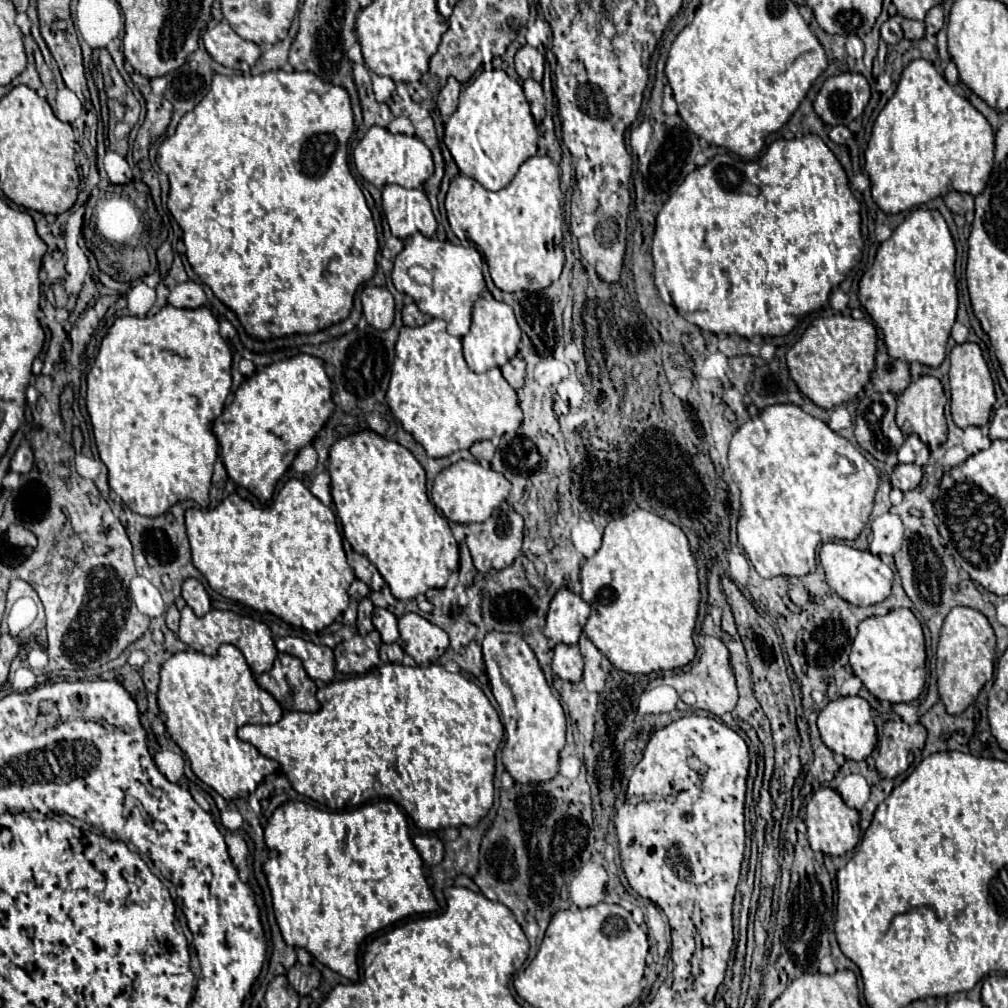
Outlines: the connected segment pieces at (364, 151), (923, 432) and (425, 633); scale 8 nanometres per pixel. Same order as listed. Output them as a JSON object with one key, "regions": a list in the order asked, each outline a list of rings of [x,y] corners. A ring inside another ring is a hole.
{"regions":[[[[373,126],[353,150],[357,172],[377,188],[399,184],[403,188],[419,188],[433,174],[433,156],[417,136],[391,134],[387,128]]],[[[919,376],[897,396],[897,426],[905,436],[917,434],[927,446],[939,446],[947,440],[947,422],[945,422],[945,392],[935,376]]],[[[415,612],[403,614],[399,618],[399,632],[401,632],[401,642],[399,642],[401,648],[417,664],[437,662],[439,656],[449,646],[447,632]]]]}

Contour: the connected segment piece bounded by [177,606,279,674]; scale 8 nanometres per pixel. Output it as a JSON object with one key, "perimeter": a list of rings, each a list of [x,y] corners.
{"perimeter":[[[185,606],[181,610],[181,622],[179,622],[177,636],[187,646],[191,646],[193,650],[203,652],[203,654],[209,654],[209,656],[215,656],[217,654],[217,648],[221,644],[233,644],[233,646],[237,646],[245,654],[247,664],[251,666],[251,670],[255,674],[269,672],[269,668],[273,666],[273,660],[279,654],[277,648],[275,648],[275,642],[273,642],[273,634],[271,634],[271,630],[269,630],[267,624],[257,622],[253,618],[247,618],[247,616],[239,616],[235,612],[229,612],[229,610],[211,610],[205,616],[197,618],[193,614],[193,610],[189,606]]]}

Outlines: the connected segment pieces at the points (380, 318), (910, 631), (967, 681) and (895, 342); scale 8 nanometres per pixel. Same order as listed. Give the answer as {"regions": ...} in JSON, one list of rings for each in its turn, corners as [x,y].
{"regions":[[[[365,286],[361,292],[361,302],[363,302],[363,314],[369,326],[377,330],[387,330],[393,324],[395,302],[393,302],[393,294],[387,288]]],[[[895,608],[885,616],[871,616],[863,620],[851,646],[849,664],[855,676],[861,678],[863,686],[879,700],[887,700],[891,704],[917,700],[927,678],[921,622],[911,610],[905,608]]],[[[955,606],[941,628],[941,638],[937,646],[937,676],[939,676],[939,696],[947,706],[947,712],[961,714],[979,694],[987,680],[993,678],[995,668],[995,632],[985,618],[975,608]]],[[[913,210],[911,216],[907,216],[891,234],[889,240],[885,240],[879,250],[877,250],[877,256],[875,256],[875,262],[871,266],[869,272],[865,272],[865,276],[861,278],[859,282],[859,302],[865,306],[865,310],[869,312],[869,316],[875,320],[875,324],[883,330],[885,334],[885,344],[887,344],[887,352],[889,356],[897,358],[897,360],[905,360],[905,362],[921,362],[925,366],[931,366],[931,368],[937,368],[943,358],[945,358],[945,348],[947,348],[947,340],[949,340],[949,332],[951,332],[951,326],[955,324],[955,316],[957,316],[957,280],[955,280],[955,242],[951,238],[951,232],[943,220],[943,216],[939,214],[939,210]]]]}

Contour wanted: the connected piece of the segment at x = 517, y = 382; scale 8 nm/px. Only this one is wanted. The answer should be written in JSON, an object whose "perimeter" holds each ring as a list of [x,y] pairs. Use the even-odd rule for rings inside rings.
{"perimeter":[[[515,356],[513,360],[509,360],[503,368],[503,378],[515,388],[515,390],[521,390],[523,384],[525,384],[525,362],[521,356]]]}

